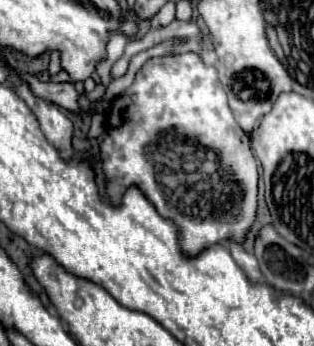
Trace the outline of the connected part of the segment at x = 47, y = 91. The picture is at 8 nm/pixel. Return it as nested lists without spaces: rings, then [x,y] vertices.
[[[24,74],[22,76],[30,86],[32,92],[40,98],[48,98],[50,102],[54,102],[56,106],[70,110],[70,112],[82,112],[80,106],[80,94],[76,92],[76,88],[72,84],[44,84],[44,82],[32,82],[32,76]]]

